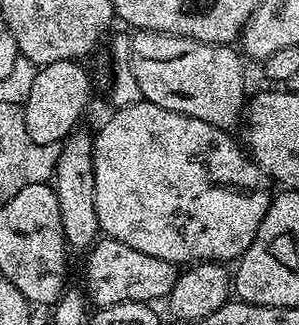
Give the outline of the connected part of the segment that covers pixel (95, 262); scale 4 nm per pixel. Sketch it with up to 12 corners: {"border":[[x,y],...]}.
{"border":[[106,236],[86,258],[90,301],[166,300],[181,273]]}

